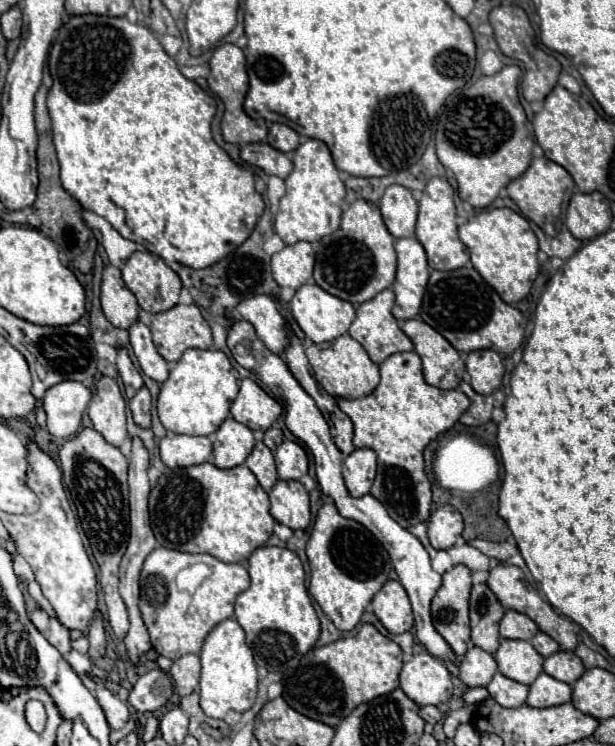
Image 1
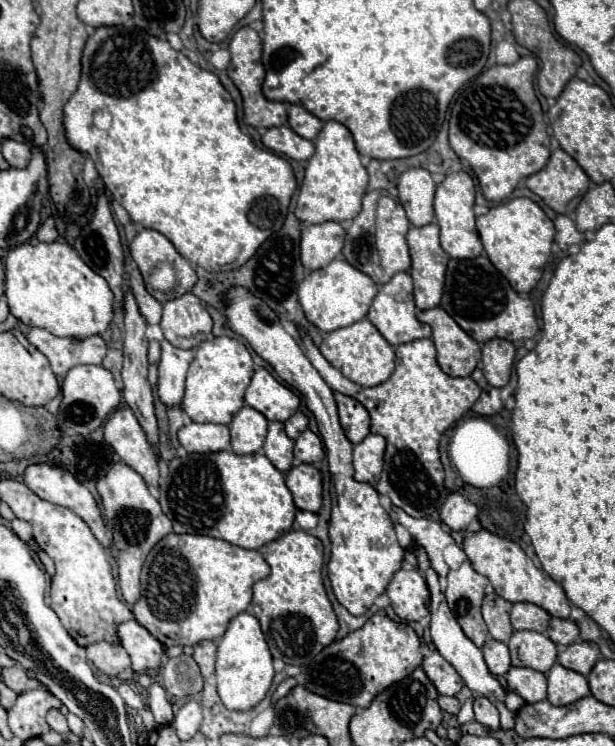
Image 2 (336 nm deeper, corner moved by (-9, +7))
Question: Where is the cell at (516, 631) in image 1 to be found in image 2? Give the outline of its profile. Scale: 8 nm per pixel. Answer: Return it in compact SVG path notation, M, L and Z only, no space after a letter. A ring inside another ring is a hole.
M521 602L521 604L513 604L511 610L511 624L515 630L535 630L535 632L545 632L549 626L549 612L543 610L537 604L529 604L529 602Z

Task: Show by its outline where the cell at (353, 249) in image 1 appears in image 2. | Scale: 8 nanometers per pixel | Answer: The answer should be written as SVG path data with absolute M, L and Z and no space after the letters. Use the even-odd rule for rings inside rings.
M375 190L367 192L363 196L363 210L361 214L353 220L351 228L347 230L345 238L345 248L343 248L343 258L349 260L357 270L369 274L375 284L383 286L391 280L393 274L397 272L407 272L411 268L411 258L409 258L409 248L405 242L405 234L409 230L411 222L399 202L387 196L387 192Z

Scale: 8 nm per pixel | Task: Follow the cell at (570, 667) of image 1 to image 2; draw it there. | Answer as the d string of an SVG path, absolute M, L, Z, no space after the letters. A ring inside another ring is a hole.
M583 640L565 646L557 656L557 662L561 666L575 670L583 676L591 672L597 660L599 660L599 646L595 642L583 642Z

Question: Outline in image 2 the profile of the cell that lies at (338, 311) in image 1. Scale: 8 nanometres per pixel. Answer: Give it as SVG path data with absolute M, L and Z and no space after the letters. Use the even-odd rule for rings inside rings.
M343 258L333 260L325 268L309 272L309 276L297 288L298 300L303 306L307 320L323 332L333 332L341 326L349 326L363 320L377 292L379 292L377 284Z

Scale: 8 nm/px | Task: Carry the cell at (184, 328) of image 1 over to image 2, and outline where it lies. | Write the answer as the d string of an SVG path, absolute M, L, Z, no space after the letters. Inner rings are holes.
M191 292L173 298L163 306L161 330L175 348L195 348L211 338L213 320Z

